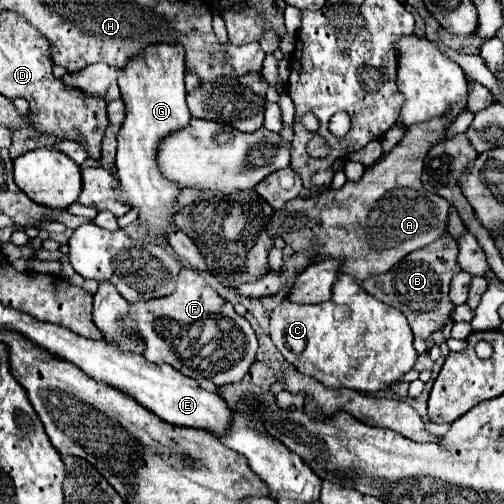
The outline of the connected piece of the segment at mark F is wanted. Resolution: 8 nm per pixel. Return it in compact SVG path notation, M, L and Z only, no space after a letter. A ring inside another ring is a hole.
M184 268L178 274L178 284L176 290L170 296L164 298L152 298L152 300L138 300L130 302L130 312L128 318L136 324L136 334L144 340L144 356L152 362L164 362L170 364L174 370L182 372L184 376L190 376L194 380L212 380L216 386L224 384L234 384L240 382L250 366L256 360L256 350L258 350L258 340L248 324L248 320L232 308L228 300L218 296L218 292L204 280L202 274Z

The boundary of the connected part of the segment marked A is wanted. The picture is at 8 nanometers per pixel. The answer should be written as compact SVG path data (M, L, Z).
M466 98L460 104L456 104L456 108L452 108L452 112L448 116L444 116L444 120L430 120L428 124L414 124L414 128L408 128L402 142L390 154L382 156L376 162L376 166L370 166L358 182L346 182L340 190L330 188L330 190L320 192L318 196L290 200L282 210L274 212L272 220L268 222L268 228L270 228L268 232L272 232L272 236L280 236L286 244L292 246L294 252L308 250L310 238L320 242L322 248L320 248L320 256L316 256L316 260L322 260L324 256L326 258L344 258L344 268L340 272L350 274L358 282L366 280L372 274L388 272L394 264L398 264L410 252L426 248L428 244L432 244L434 240L438 240L440 236L446 234L450 204L444 198L440 198L424 188L424 184L420 180L424 158L426 158L430 144L434 144L442 138L444 130L452 124L452 120L464 108L466 108Z

